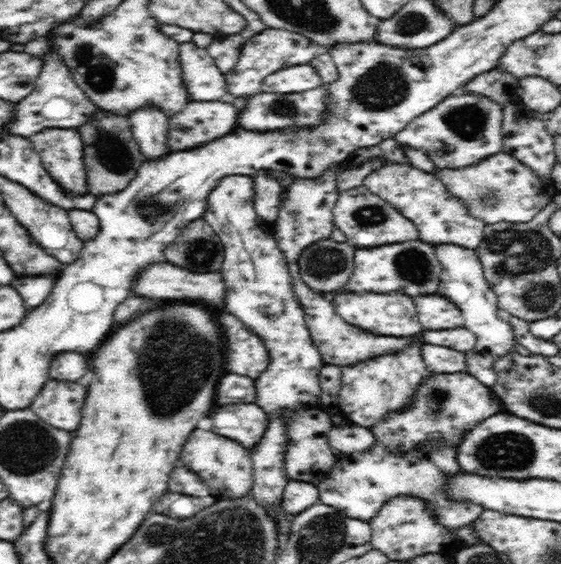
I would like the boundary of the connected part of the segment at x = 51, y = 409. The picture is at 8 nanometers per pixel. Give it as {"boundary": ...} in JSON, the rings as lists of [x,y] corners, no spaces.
{"boundary":[[[49,379],[29,408],[48,425],[74,431],[80,425],[86,391],[88,389],[80,383]]]}

